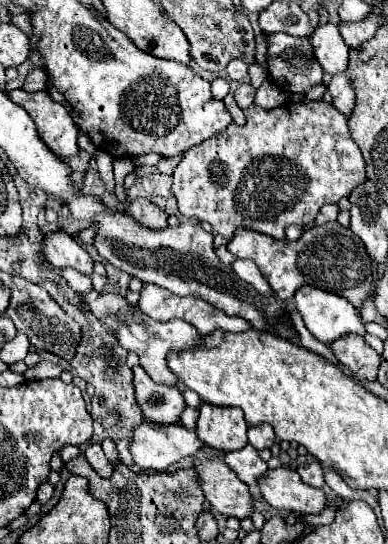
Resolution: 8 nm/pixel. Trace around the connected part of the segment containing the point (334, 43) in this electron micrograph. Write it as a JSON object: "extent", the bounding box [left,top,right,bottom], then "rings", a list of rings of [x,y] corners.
{"extent":[311,23,349,75],"rings":[[[319,23],[311,35],[311,45],[313,45],[317,61],[321,63],[321,67],[327,73],[335,75],[347,67],[349,47],[345,45],[345,41],[339,33],[339,25],[335,25],[335,23],[321,25]]]}

